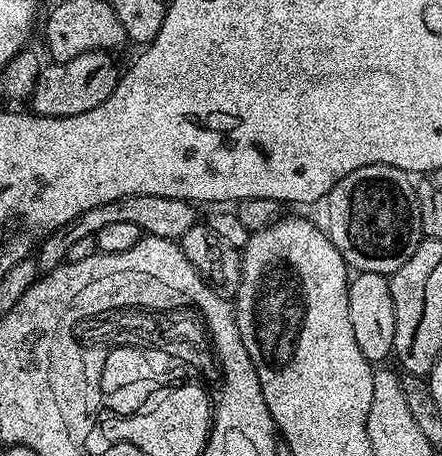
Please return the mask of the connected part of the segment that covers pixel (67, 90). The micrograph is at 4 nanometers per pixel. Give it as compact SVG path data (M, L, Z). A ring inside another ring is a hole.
M106 50L85 52L71 60L51 63L50 69L42 70L34 93L28 100L33 115L71 116L84 114L84 110L92 110L92 106L100 106L100 102L104 102L104 98L108 98L118 85L120 75L120 67L110 55Z

